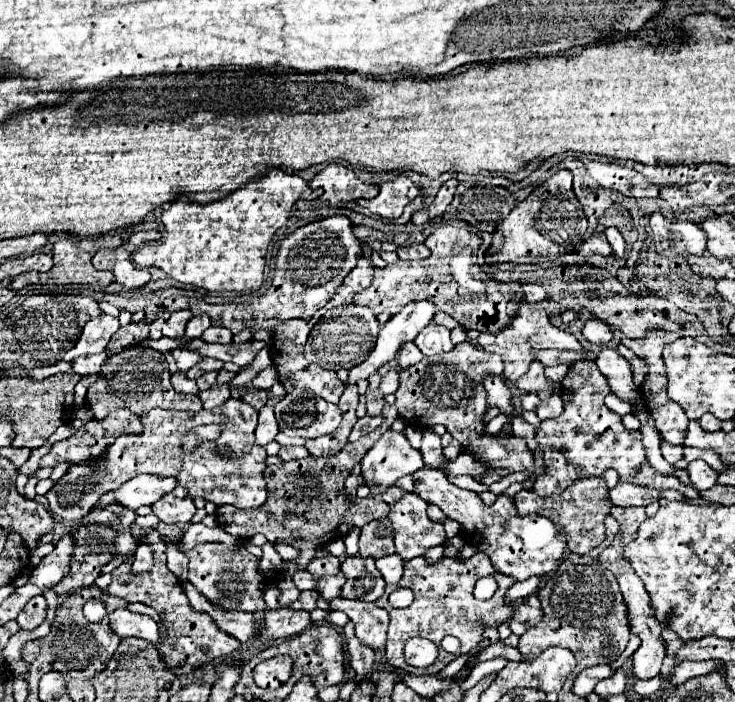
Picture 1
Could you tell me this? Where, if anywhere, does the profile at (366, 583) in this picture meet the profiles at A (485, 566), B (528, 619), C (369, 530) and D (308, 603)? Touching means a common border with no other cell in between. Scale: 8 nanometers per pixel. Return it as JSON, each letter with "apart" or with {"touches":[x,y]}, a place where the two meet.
{"A":{"touches":[382,594]},"B":"apart","C":{"touches":[366,557]},"D":"apart"}

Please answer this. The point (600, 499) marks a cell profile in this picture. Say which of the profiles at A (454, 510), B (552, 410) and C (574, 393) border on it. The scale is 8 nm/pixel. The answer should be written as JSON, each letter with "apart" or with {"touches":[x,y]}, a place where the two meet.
{"A":{"touches":[539,514]},"B":"apart","C":{"touches":[566,488]}}

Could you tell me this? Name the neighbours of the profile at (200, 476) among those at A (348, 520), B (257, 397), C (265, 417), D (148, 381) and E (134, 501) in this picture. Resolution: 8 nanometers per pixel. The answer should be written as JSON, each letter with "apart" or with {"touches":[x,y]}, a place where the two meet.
{"A":{"touches":[251,507]},"B":{"touches":[249,404]},"C":{"touches":[254,432]},"D":{"touches":[171,408]},"E":{"touches":[133,477]}}

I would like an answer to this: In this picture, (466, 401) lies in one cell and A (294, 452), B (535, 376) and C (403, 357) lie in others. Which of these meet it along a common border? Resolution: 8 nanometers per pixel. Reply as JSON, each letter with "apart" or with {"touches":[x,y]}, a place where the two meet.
{"A":"apart","B":"apart","C":{"touches":[412,364]}}

